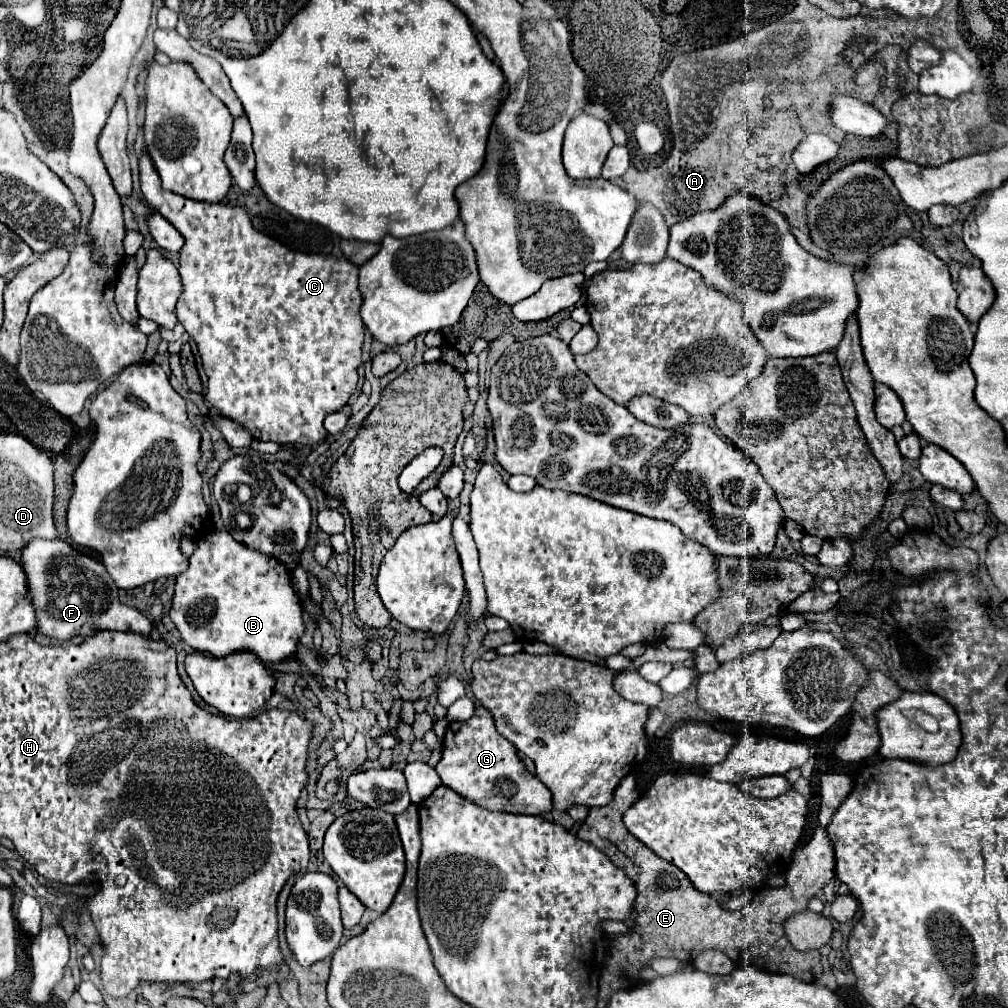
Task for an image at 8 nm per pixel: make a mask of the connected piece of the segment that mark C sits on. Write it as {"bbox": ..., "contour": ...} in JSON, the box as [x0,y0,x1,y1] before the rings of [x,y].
{"bbox":[139,153,365,445],"contour":[[[143,153],[139,159],[139,177],[141,177],[141,191],[149,207],[157,209],[183,237],[185,245],[181,247],[181,261],[179,261],[179,275],[183,281],[183,293],[177,303],[177,319],[185,327],[185,331],[191,335],[195,341],[201,363],[207,375],[207,393],[205,393],[205,405],[209,411],[217,411],[223,417],[243,425],[253,439],[257,441],[275,441],[279,445],[289,445],[289,443],[303,443],[303,445],[313,445],[317,441],[323,441],[327,437],[327,431],[323,427],[323,419],[329,413],[341,411],[343,405],[347,405],[349,397],[353,395],[357,387],[357,371],[361,367],[361,351],[363,351],[363,335],[365,327],[363,321],[359,319],[359,305],[361,305],[361,293],[357,289],[357,267],[347,261],[347,259],[337,259],[333,255],[323,255],[323,253],[301,253],[301,251],[291,251],[273,237],[259,233],[253,229],[251,219],[247,217],[243,207],[233,207],[233,205],[223,205],[223,203],[205,203],[205,201],[191,201],[187,197],[167,193],[161,187],[161,179],[157,171],[153,169],[153,163],[149,161],[149,155]]]}

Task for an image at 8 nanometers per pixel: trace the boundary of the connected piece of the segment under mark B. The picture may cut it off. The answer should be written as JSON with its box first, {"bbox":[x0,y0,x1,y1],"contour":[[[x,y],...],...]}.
{"bbox":[171,529,303,665],"contour":[[[211,529],[199,537],[199,547],[189,559],[189,569],[177,577],[171,619],[181,633],[181,639],[195,651],[215,657],[225,657],[235,651],[253,651],[269,665],[293,657],[297,641],[303,635],[301,599],[291,587],[289,571],[275,557],[257,553],[235,541],[229,531],[217,529]]]}

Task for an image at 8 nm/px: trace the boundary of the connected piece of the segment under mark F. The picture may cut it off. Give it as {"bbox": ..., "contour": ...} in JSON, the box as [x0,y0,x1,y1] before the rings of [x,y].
{"bbox":[21,539,151,639],"contour":[[[31,539],[21,549],[21,567],[25,571],[29,599],[37,615],[37,633],[51,639],[85,637],[93,629],[151,633],[149,619],[137,609],[119,601],[119,589],[103,563],[79,553],[61,539]]]}

